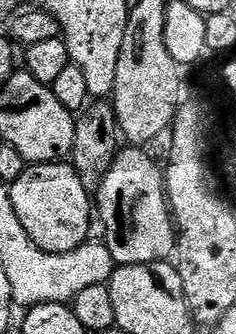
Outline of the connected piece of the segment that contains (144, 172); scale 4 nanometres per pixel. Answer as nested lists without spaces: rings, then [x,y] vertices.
[[[144,147],[121,148],[94,193],[94,209],[99,224],[101,221],[108,232],[106,244],[117,266],[168,261],[176,251],[178,234],[168,206],[164,169],[152,162],[148,151]]]

